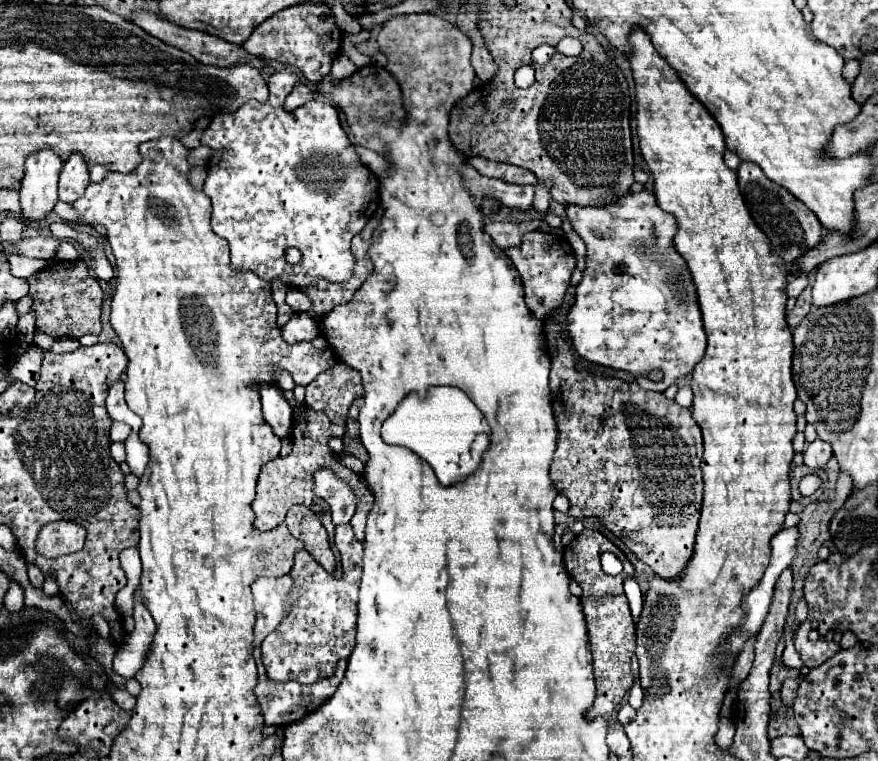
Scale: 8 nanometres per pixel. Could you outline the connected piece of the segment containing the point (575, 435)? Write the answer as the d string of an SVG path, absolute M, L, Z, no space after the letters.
M565 335L557 337L557 353L551 357L551 397L559 431L551 481L569 499L569 515L575 519L599 517L659 577L671 581L683 575L687 561L691 561L703 501L703 439L691 409L683 409L663 393L645 391L635 381L627 383L579 369Z

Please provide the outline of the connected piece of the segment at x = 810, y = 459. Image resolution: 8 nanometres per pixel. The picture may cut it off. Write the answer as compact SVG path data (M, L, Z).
M815 439L803 451L803 461L811 469L823 469L827 465L827 461L831 459L831 455L833 455L831 453L831 445L825 443L825 441L821 441L821 439Z

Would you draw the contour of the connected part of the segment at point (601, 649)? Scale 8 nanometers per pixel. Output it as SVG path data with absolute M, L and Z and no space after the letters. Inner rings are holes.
M583 529L563 551L565 557L565 569L569 575L581 585L581 605L587 621L587 633L589 633L589 645L593 653L593 671L595 671L595 685L597 685L597 697L595 697L595 713L597 715L613 715L613 711L619 707L621 699L633 685L631 675L631 657L635 653L635 625L631 619L631 611L627 605L627 597L623 593L623 579L633 577L635 569L631 561L625 557L625 553L611 543L603 533L593 529ZM603 551L615 553L623 563L623 573L617 577L607 575L601 569L599 557Z

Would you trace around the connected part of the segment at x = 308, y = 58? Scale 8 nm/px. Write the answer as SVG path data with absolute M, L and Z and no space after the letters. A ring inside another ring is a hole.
M301 3L271 15L257 25L251 37L243 43L245 51L265 59L277 59L281 63L297 67L311 83L319 83L329 75L331 63L337 57L341 45L341 31L333 21L333 13L323 3Z

